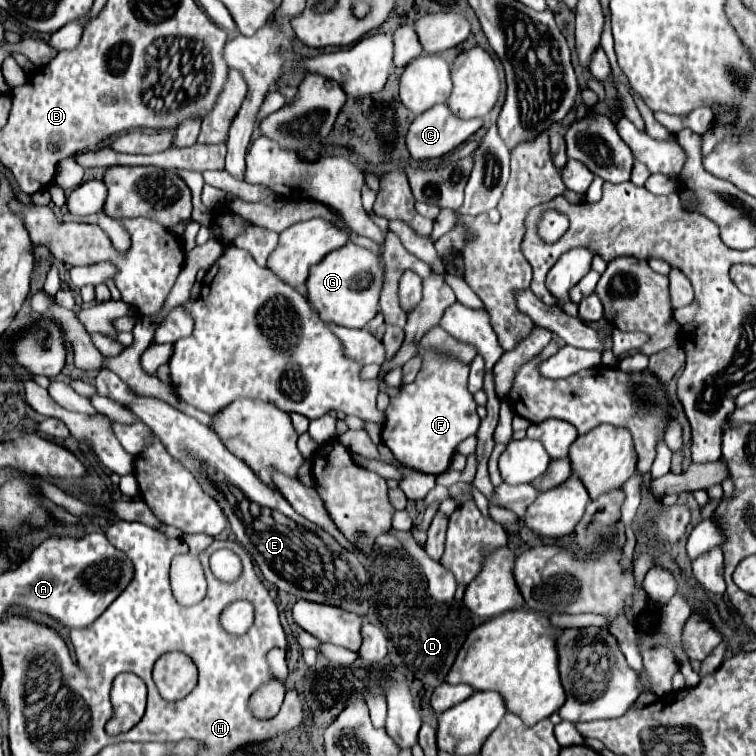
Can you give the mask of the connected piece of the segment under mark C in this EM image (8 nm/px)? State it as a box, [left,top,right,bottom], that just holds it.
[406,104,482,160]

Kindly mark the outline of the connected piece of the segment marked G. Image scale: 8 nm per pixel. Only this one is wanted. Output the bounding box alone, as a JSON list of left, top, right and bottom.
[306,242,384,328]

